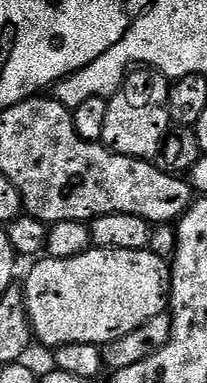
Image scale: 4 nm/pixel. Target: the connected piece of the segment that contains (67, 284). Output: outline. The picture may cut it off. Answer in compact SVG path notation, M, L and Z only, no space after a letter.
M90 249L82 252L82 256L70 256L70 260L58 260L47 256L41 257L35 263L36 266L28 274L28 279L22 285L22 293L24 295L24 303L26 304L26 312L28 319L32 325L32 333L37 343L41 342L44 346L55 348L57 346L65 346L66 344L90 344L91 346L103 347L108 342L118 340L118 336L126 336L129 332L134 332L134 328L138 328L142 324L146 324L146 320L150 320L153 316L165 313L168 310L168 292L172 281L172 272L169 263L165 259L159 258L156 254L147 250L98 250Z

